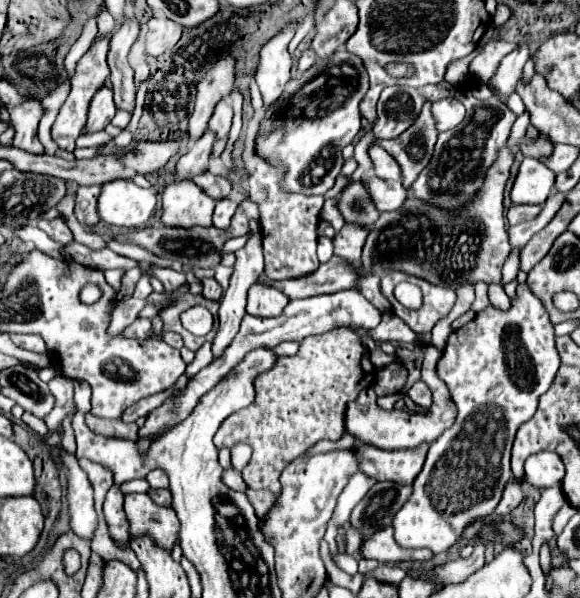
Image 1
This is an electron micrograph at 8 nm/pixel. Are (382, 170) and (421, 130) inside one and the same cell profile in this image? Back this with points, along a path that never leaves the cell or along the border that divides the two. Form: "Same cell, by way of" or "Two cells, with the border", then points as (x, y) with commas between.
Two cells, with the border (377, 140), (378, 145), (383, 147), (389, 153), (389, 156), (392, 156), (393, 160), (396, 160), (396, 163), (400, 166), (401, 180)

